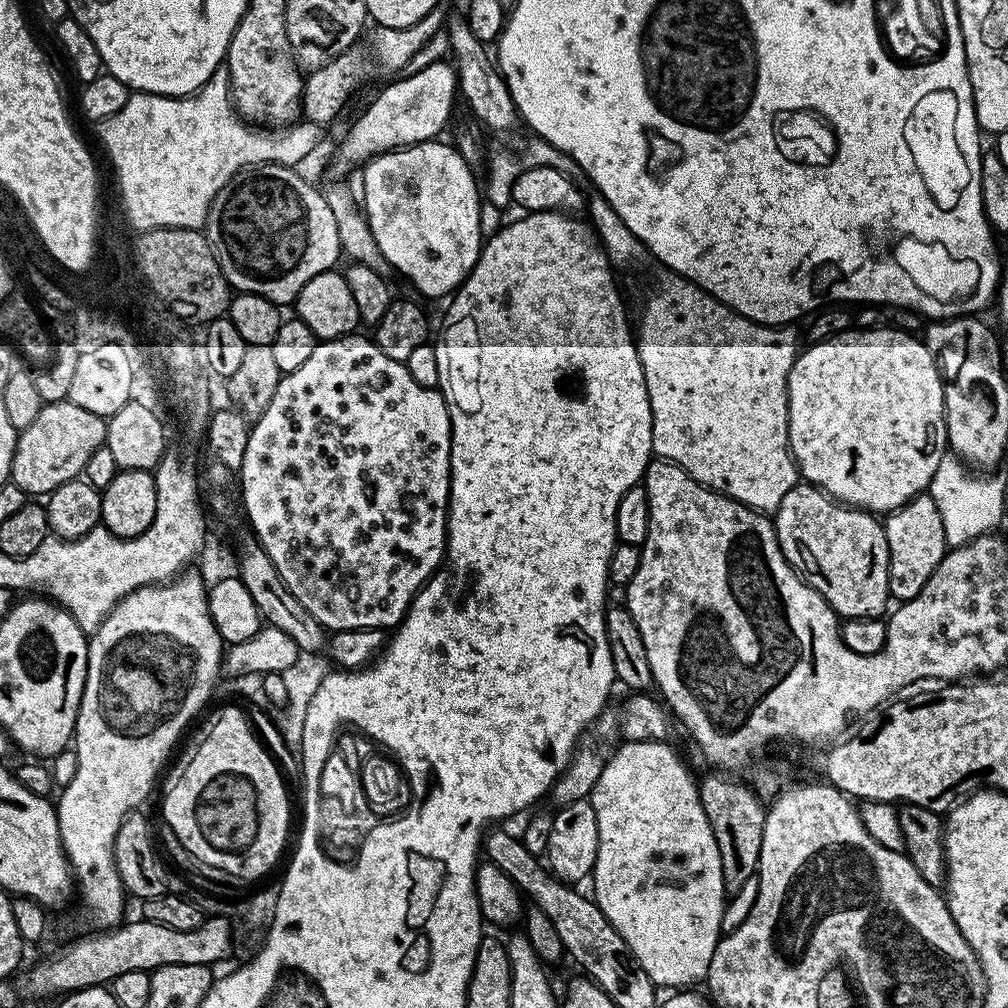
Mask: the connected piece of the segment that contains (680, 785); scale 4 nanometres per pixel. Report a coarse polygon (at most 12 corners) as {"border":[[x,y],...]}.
{"border":[[621,743],[594,901],[656,986],[708,974],[726,893],[697,781]]}

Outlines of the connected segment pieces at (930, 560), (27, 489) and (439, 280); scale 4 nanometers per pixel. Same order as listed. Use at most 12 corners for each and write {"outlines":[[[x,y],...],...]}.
{"outlines":[[[921,494],[891,513],[888,591],[903,602],[946,551],[942,514]],[[69,399],[17,435],[10,480],[50,494],[77,479],[108,422]],[[439,139],[363,165],[378,250],[424,296],[480,256],[473,169]]]}

